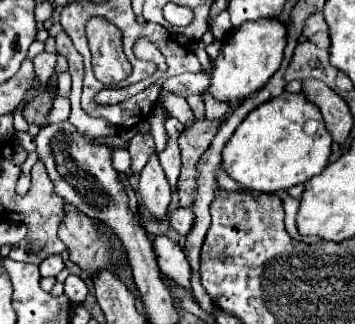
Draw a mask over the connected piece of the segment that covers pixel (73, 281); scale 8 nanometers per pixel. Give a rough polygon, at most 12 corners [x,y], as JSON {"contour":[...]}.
{"contour":[[71,274],[65,280],[65,294],[75,304],[87,298],[87,284]]}

